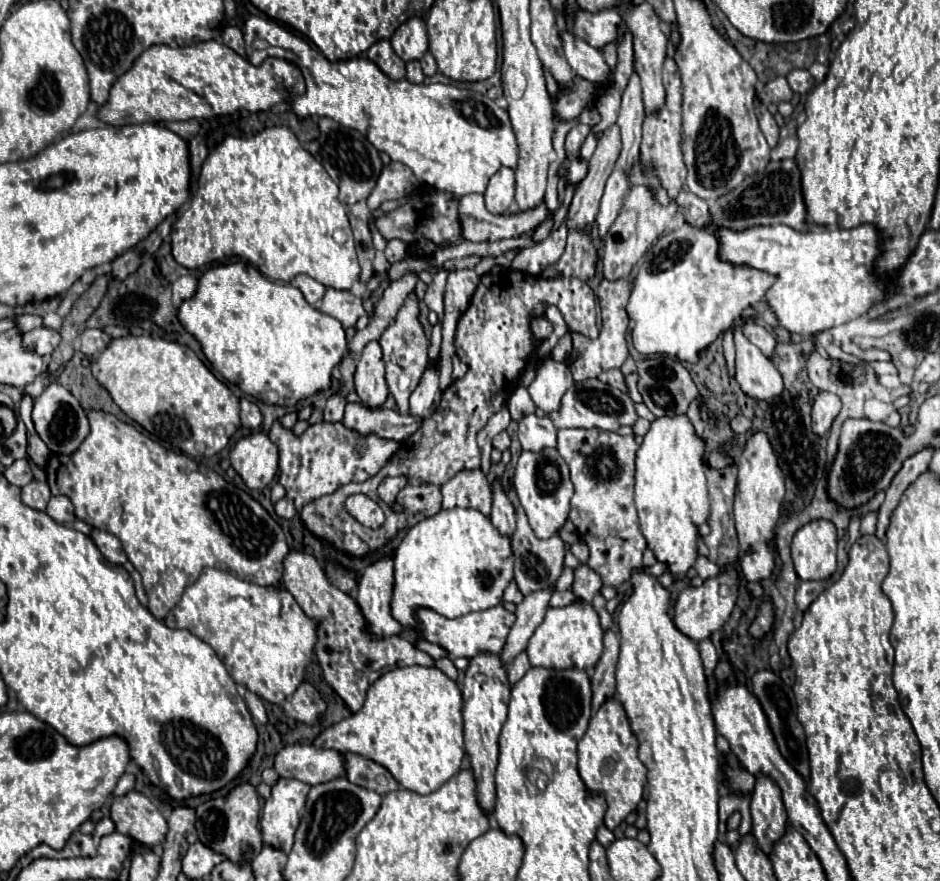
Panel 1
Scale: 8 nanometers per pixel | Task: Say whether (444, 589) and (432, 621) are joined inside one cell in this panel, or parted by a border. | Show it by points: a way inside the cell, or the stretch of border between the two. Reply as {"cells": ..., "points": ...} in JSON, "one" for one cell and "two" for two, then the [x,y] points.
{"cells":"two","points":[[414,631],[417,626],[414,612],[418,608],[430,608],[430,610],[434,610],[434,612],[438,612],[438,614],[451,619],[464,616]]}

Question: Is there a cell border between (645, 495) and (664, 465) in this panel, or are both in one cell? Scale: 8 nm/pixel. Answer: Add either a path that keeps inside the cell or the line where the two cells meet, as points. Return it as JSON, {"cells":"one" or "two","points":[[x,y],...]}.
{"cells":"one","points":[[656,482]]}

